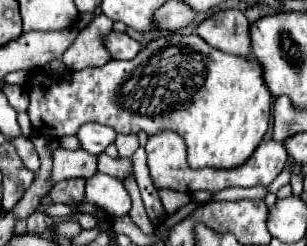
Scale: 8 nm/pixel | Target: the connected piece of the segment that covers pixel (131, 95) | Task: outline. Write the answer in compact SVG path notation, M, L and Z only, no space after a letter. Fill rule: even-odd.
M167 34L151 40L133 60L111 60L101 68L85 68L71 72L69 80L63 76L51 76L43 70L35 70L29 76L29 120L33 132L51 138L63 138L77 134L77 130L87 122L99 122L115 128L119 134L147 132L155 136L163 130L179 134L189 152L191 168L215 168L233 170L243 166L251 154L261 144L271 118L271 96L265 88L261 66L253 58L239 58L223 54L199 36L179 36Z

